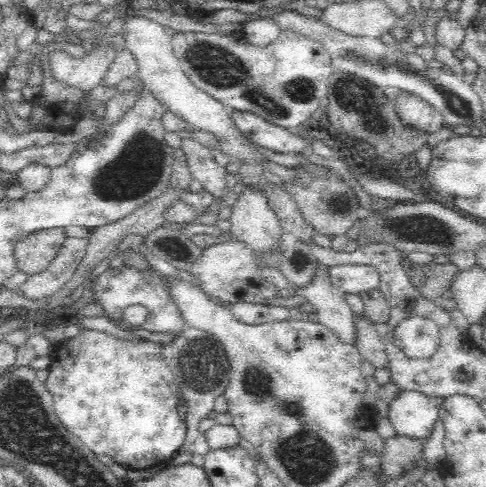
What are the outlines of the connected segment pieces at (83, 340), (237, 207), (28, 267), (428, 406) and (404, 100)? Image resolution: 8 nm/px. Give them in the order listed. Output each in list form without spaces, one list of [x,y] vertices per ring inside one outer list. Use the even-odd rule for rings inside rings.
[[[81,329],[75,338],[65,339],[64,341],[57,343],[49,358],[51,359],[51,363],[47,368],[49,370],[49,375],[45,380],[45,385],[53,396],[54,408],[58,415],[58,419],[62,421],[62,424],[68,431],[74,436],[77,436],[77,438],[80,438],[82,443],[84,443],[93,453],[106,454],[106,456],[110,456],[110,458],[114,460],[114,463],[122,465],[128,471],[135,471],[146,470],[152,468],[152,466],[156,466],[156,464],[168,462],[175,456],[177,450],[184,445],[187,433],[187,422],[180,418],[176,409],[178,402],[182,402],[179,394],[179,386],[173,379],[171,368],[163,359],[160,344],[154,344],[153,342],[144,340],[142,342],[124,341],[106,335],[106,333],[98,330]]]
[[[246,186],[238,194],[229,218],[232,225],[229,233],[255,252],[266,254],[270,248],[281,244],[283,230],[265,192],[253,187]]]
[[[56,228],[14,239],[12,257],[18,271],[31,275],[46,270],[66,237],[65,229]]]
[[[415,390],[400,391],[389,406],[389,420],[397,436],[425,443],[438,422],[439,408],[433,398]]]
[[[400,91],[394,103],[400,120],[416,131],[431,134],[440,130],[445,123],[439,110],[411,92]]]

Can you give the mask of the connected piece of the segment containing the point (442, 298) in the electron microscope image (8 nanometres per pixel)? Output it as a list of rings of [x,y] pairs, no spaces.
[[[407,258],[401,260],[401,264],[414,288],[426,300],[449,313],[456,308],[451,295],[451,284],[461,271],[454,264],[428,262],[428,264],[420,266],[420,264],[414,264]]]

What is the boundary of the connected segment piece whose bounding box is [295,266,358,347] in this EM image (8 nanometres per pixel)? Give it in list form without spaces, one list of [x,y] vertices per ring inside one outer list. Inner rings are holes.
[[[319,266],[312,282],[306,288],[298,288],[295,292],[316,307],[319,324],[332,331],[338,341],[355,347],[358,336],[354,313],[345,301],[345,295],[327,280],[326,270],[328,268]]]

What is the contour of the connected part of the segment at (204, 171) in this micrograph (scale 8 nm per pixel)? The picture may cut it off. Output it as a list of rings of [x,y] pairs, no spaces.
[[[183,138],[179,147],[187,156],[191,176],[202,185],[202,189],[215,198],[227,195],[230,189],[226,187],[227,173],[212,157],[210,148],[192,140]]]

